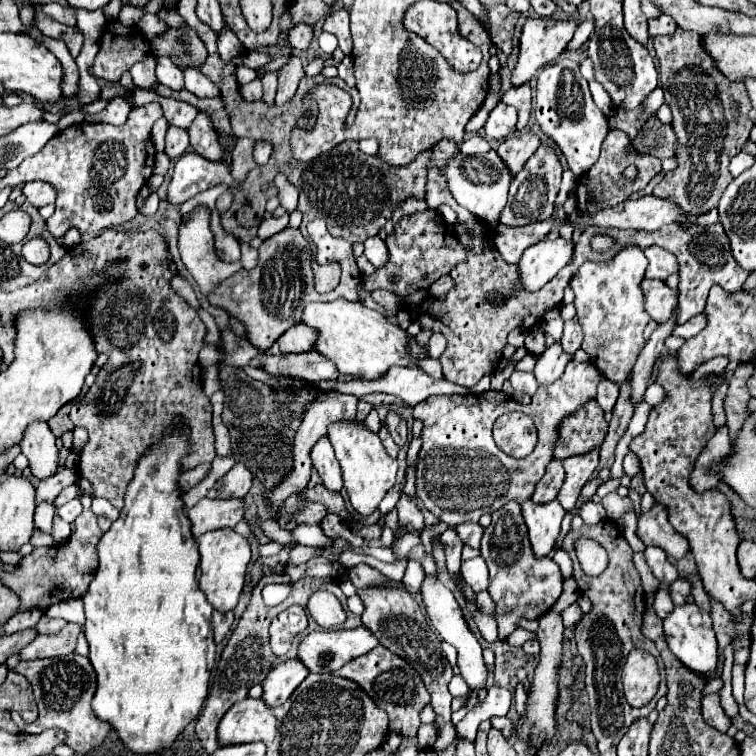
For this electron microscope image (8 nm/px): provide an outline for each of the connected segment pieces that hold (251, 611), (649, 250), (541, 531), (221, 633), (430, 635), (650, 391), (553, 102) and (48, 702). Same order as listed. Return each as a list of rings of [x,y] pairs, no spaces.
[[[280,575],[280,577],[262,577],[262,579],[260,579],[260,583],[256,585],[254,593],[252,593],[252,599],[250,599],[250,603],[248,603],[248,607],[246,607],[246,611],[244,611],[244,615],[242,615],[238,627],[232,631],[232,635],[230,635],[230,639],[228,639],[228,643],[226,643],[226,647],[224,647],[222,659],[220,659],[218,669],[216,669],[214,683],[212,683],[212,687],[210,687],[210,695],[208,695],[208,699],[206,699],[206,707],[204,707],[202,715],[198,717],[198,723],[196,723],[196,729],[194,729],[194,733],[196,733],[196,737],[198,737],[200,745],[202,745],[202,749],[204,749],[208,755],[212,755],[212,753],[216,751],[216,727],[218,727],[220,719],[224,717],[224,713],[226,713],[236,701],[246,699],[248,689],[250,689],[252,685],[256,685],[256,683],[262,683],[262,679],[270,673],[270,669],[274,669],[274,667],[276,667],[278,663],[282,663],[282,661],[290,661],[290,659],[296,657],[296,647],[290,649],[290,651],[288,651],[286,655],[282,655],[282,657],[276,657],[276,655],[270,651],[270,643],[268,643],[268,641],[270,641],[268,625],[270,625],[270,619],[272,619],[274,615],[278,615],[280,611],[284,611],[286,607],[290,607],[290,605],[294,605],[294,603],[306,605],[306,603],[308,603],[308,597],[310,597],[312,593],[316,593],[316,591],[332,591],[332,593],[340,599],[342,607],[346,609],[346,629],[356,629],[356,627],[360,625],[360,617],[348,611],[348,607],[346,607],[346,595],[340,591],[340,587],[338,587],[336,581],[324,581],[324,579],[318,579],[318,577],[314,577],[314,579],[300,579],[300,581],[292,583],[292,591],[290,591],[288,599],[286,599],[284,603],[280,603],[276,609],[270,609],[270,607],[264,603],[262,595],[260,595],[262,589],[264,589],[264,585],[268,585],[268,583],[290,583],[290,577],[288,577],[288,575]]]
[[[646,247],[644,255],[650,261],[650,265],[646,269],[648,279],[662,279],[664,281],[668,275],[678,271],[676,257],[670,251],[662,249],[662,247]]]
[[[528,499],[526,503],[522,503],[522,517],[528,527],[528,539],[536,557],[546,557],[552,551],[564,515],[566,513],[562,511],[562,505],[558,501],[536,505]]]
[[[214,611],[214,615],[212,615],[212,627],[214,627],[214,641],[216,643],[222,643],[226,639],[226,635],[232,629],[232,621],[234,621],[232,613],[222,615],[220,611]]]
[[[380,585],[380,587],[366,587],[358,589],[358,595],[364,603],[364,613],[362,613],[362,625],[380,641],[380,645],[386,645],[392,653],[408,661],[422,677],[430,697],[432,705],[436,711],[436,723],[440,729],[440,735],[434,743],[434,749],[444,749],[454,741],[454,725],[450,723],[450,703],[452,695],[448,693],[448,683],[452,679],[452,667],[448,659],[442,653],[442,637],[426,623],[424,613],[420,611],[418,603],[414,597],[404,589],[404,587],[392,587],[392,585]]]
[[[653,382],[646,390],[644,394],[644,400],[650,405],[654,406],[661,403],[664,400],[665,391],[664,389]]]
[[[560,59],[556,65],[544,67],[538,73],[536,87],[536,123],[540,129],[560,147],[570,171],[580,177],[598,159],[602,141],[606,139],[610,127],[606,115],[596,107],[588,91],[588,81],[580,75],[578,63],[572,59]]]
[[[74,651],[70,655],[60,655],[60,657],[50,657],[50,659],[20,661],[14,667],[14,671],[28,679],[28,683],[34,689],[34,699],[38,703],[38,719],[30,725],[16,711],[10,711],[12,721],[18,725],[22,733],[38,735],[48,729],[60,729],[66,733],[64,743],[76,753],[88,753],[90,749],[94,749],[96,745],[104,741],[104,737],[110,731],[110,725],[102,723],[96,715],[92,715],[94,711],[90,707],[90,699],[94,697],[96,675],[88,657],[82,657]]]

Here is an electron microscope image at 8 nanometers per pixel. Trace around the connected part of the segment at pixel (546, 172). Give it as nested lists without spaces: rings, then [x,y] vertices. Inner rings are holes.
[[[540,145],[538,151],[526,161],[524,169],[512,179],[508,191],[508,203],[500,213],[500,223],[518,227],[536,221],[546,221],[554,213],[554,199],[560,189],[560,179],[562,179],[562,167],[556,153],[548,145]]]

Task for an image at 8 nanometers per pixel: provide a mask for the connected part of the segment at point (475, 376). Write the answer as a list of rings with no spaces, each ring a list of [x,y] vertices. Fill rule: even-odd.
[[[442,139],[430,151],[432,151],[430,163],[433,163],[433,167],[428,170],[425,189],[425,201],[429,209],[436,210],[439,205],[446,203],[458,213],[458,217],[462,221],[466,221],[468,227],[472,227],[476,231],[476,237],[480,237],[486,243],[486,247],[484,247],[482,255],[474,255],[474,253],[468,251],[468,261],[454,267],[454,271],[450,275],[456,281],[456,287],[448,293],[448,297],[442,303],[434,303],[436,299],[428,295],[421,303],[416,303],[416,305],[410,303],[404,309],[410,313],[412,321],[420,323],[422,329],[430,329],[430,331],[442,333],[446,337],[448,345],[446,345],[446,351],[440,355],[440,363],[442,363],[442,369],[444,369],[444,379],[448,379],[452,383],[458,383],[462,387],[472,387],[484,375],[492,375],[496,371],[496,367],[502,359],[502,349],[508,343],[506,341],[508,333],[516,327],[520,327],[524,331],[530,331],[544,317],[546,309],[560,305],[562,295],[564,295],[564,287],[570,283],[570,279],[572,279],[574,271],[580,267],[580,263],[584,263],[588,259],[600,261],[600,259],[604,259],[604,255],[594,253],[594,249],[590,247],[590,239],[592,239],[592,235],[596,235],[594,227],[590,227],[590,231],[582,233],[580,243],[576,245],[574,261],[570,265],[566,265],[540,291],[536,291],[536,293],[522,291],[522,287],[518,287],[518,267],[508,265],[508,263],[502,261],[502,257],[498,257],[498,251],[494,249],[492,235],[486,229],[486,225],[482,225],[464,207],[458,207],[454,203],[450,191],[448,191],[448,185],[446,185],[446,179],[442,175],[441,167],[446,165],[450,155],[458,153],[458,143],[450,141],[450,139]]]

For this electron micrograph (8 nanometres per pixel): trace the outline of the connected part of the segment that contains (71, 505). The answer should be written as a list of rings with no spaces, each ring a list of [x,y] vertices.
[[[78,499],[68,501],[68,503],[60,505],[60,507],[56,507],[56,515],[64,517],[64,519],[76,519],[80,513],[82,513],[82,505],[80,505]]]

